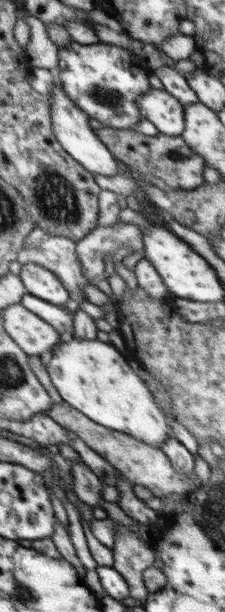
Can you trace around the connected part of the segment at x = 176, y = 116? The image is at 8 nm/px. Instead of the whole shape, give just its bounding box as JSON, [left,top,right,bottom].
[136,87,185,136]

